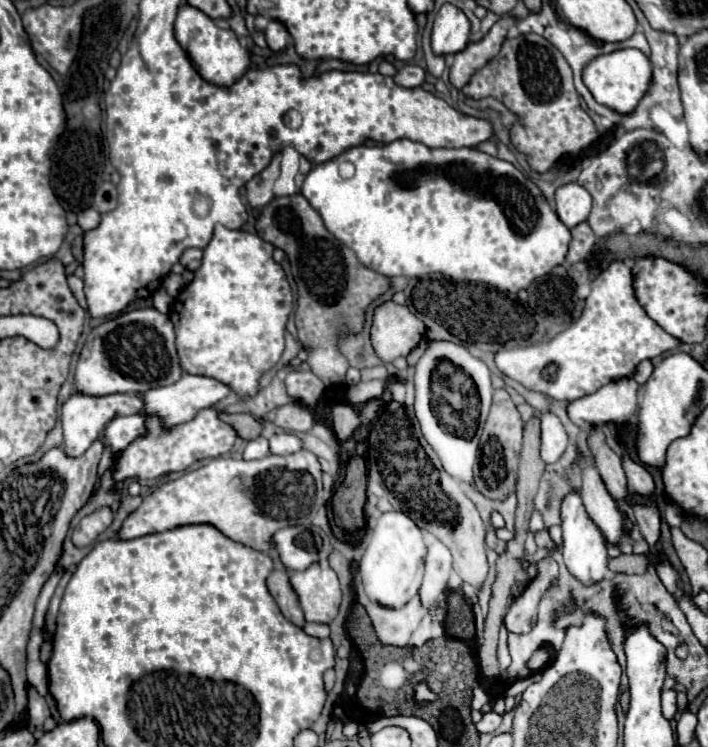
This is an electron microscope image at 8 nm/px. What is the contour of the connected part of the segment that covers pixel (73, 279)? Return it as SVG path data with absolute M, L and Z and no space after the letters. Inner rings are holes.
M70 275L70 277L68 277L68 287L70 287L70 289L72 289L72 293L76 295L78 303L86 309L88 305L86 305L86 299L84 299L84 289L82 289L82 287L84 287L84 283L82 283L82 279L78 279L76 275Z

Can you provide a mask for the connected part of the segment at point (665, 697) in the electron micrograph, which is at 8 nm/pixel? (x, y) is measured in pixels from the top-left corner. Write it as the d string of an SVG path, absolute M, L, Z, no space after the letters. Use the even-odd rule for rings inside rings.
M674 689L662 691L662 713L664 713L664 717L670 721L670 719L674 719L676 711L678 711L678 705L676 705L676 691L674 691Z

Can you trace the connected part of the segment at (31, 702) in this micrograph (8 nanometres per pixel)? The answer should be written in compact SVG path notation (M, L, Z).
M28 687L28 723L40 727L48 715L50 711L44 697L40 697L34 687Z

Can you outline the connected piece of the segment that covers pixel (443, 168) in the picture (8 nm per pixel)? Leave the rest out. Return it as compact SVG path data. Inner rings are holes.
M396 139L392 143L374 145L374 147L360 145L360 147L354 147L354 149L346 151L346 153L342 153L342 155L330 159L330 161L326 161L326 163L316 165L308 173L308 177L306 177L304 185L302 185L302 195L320 213L326 229L334 237L338 237L342 243L346 243L346 247L350 247L356 253L356 257L360 259L362 265L366 265L368 269L374 269L374 271L378 271L380 275L386 277L401 277L407 284L411 278L421 279L432 276L433 274L440 274L454 282L484 283L490 287L500 289L500 291L518 293L520 289L526 289L534 279L544 277L556 265L564 263L564 257L566 257L566 251L568 251L568 245L570 245L570 239L572 239L570 229L558 219L556 211L548 205L548 201L544 199L540 187L534 181L530 181L528 177L524 177L524 173L520 169L516 169L512 163L502 161L498 157L490 157L490 155L478 151L478 149L472 149L472 147L432 149L432 147L426 147L426 145L416 143L416 141L410 141L410 139ZM344 161L350 161L354 165L354 169L356 169L356 173L350 179L344 179L338 173L338 167Z

